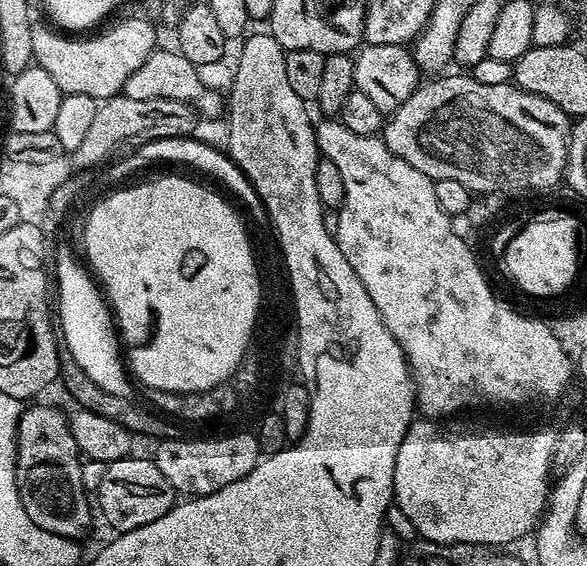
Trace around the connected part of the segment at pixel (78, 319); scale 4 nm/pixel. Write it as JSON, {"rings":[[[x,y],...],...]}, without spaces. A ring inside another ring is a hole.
{"rings":[[[65,246],[57,252],[55,270],[53,266],[53,282],[54,285],[55,282],[57,284],[55,310],[64,349],[72,353],[73,360],[105,392],[132,399],[134,397],[132,379],[123,361],[121,340],[110,305],[90,271]]]}

